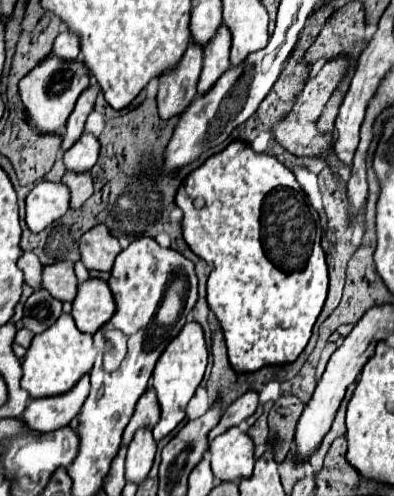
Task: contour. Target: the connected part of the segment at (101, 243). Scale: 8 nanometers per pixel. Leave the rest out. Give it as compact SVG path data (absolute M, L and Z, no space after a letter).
M103 224L91 228L81 238L81 262L87 270L109 272L119 252L119 242L109 234L109 230Z

